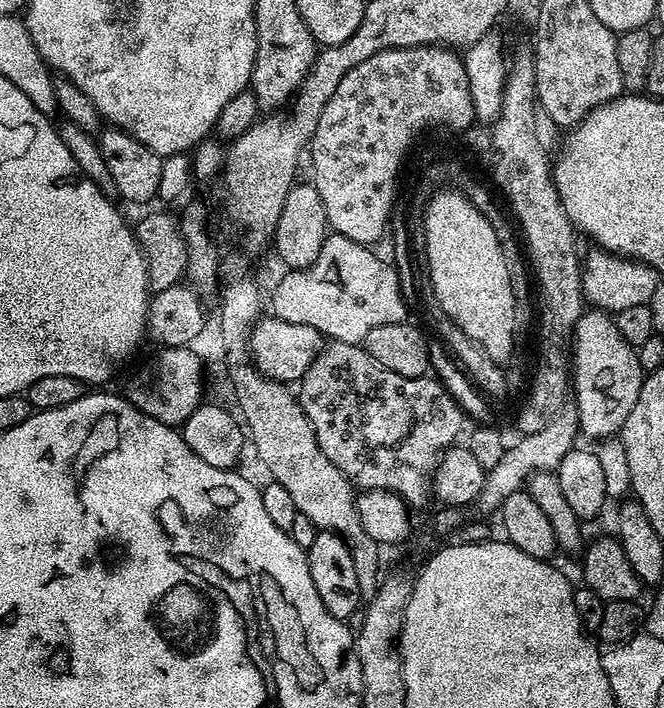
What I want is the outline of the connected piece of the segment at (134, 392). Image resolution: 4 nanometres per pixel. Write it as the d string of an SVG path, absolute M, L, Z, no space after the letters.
M191 347L160 348L157 356L152 356L128 380L126 398L142 414L158 418L158 422L182 426L190 414L205 399L204 364Z

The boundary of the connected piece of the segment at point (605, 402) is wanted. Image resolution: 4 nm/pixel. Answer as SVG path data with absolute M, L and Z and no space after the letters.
M599 310L581 312L576 323L576 333L572 336L572 390L576 393L579 431L584 436L593 436L596 442L615 437L623 428L630 410L634 410L634 402L638 402L645 375L636 357L636 349L628 345L626 338L622 338L615 319L609 313Z

